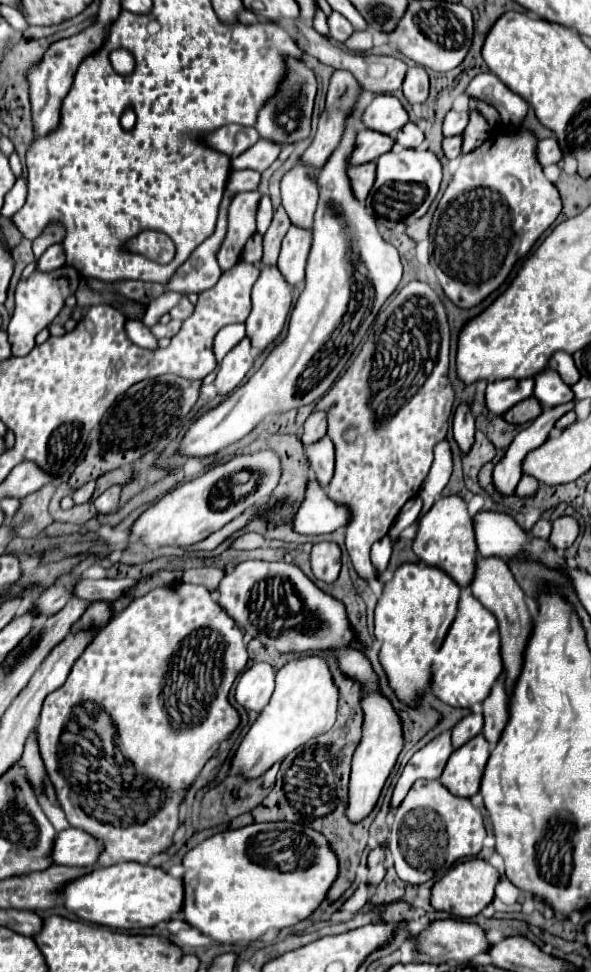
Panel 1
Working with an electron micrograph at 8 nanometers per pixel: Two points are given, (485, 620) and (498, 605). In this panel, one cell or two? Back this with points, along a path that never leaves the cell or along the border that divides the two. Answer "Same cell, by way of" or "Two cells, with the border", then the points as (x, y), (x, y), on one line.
Two cells, with the border (468, 587), (473, 597), (476, 597), (495, 615), (500, 631), (500, 654), (502, 655), (504, 670)

